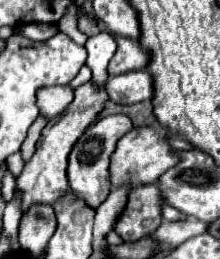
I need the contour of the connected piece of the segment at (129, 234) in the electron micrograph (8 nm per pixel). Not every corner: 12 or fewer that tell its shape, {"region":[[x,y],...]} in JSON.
{"region":[[157,185],[133,187],[115,233],[137,241],[161,223]]}

